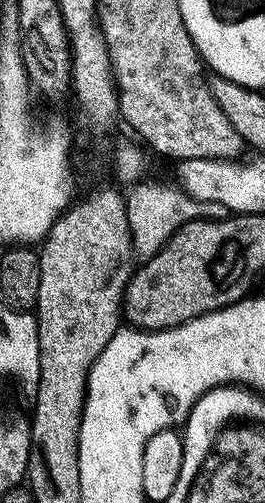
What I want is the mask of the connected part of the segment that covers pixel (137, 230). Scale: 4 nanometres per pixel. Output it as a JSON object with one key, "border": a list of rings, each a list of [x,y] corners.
{"border":[[[137,180],[124,195],[125,211],[127,212],[127,224],[131,228],[131,240],[133,241],[133,253],[138,259],[155,257],[171,240],[173,233],[183,224],[194,222],[204,218],[206,222],[214,222],[220,218],[230,217],[231,212],[223,208],[223,204],[214,202],[200,202],[190,194],[186,194],[180,186],[165,182],[141,182]]]}

